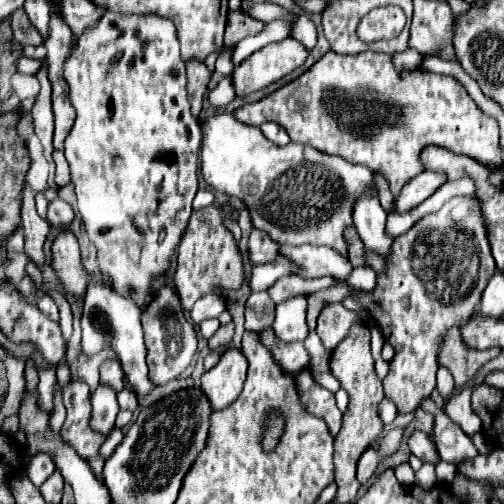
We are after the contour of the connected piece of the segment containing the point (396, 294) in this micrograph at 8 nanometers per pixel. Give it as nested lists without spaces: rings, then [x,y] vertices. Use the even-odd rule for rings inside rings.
[[[458,199],[458,203],[464,203],[464,209],[468,209],[464,215],[468,217],[452,217],[454,203],[448,201],[440,211],[426,215],[426,219],[414,223],[408,233],[396,237],[396,245],[392,245],[392,265],[388,265],[386,277],[378,277],[378,285],[372,293],[336,285],[308,297],[310,331],[316,329],[316,319],[326,303],[340,303],[346,295],[354,295],[362,301],[384,339],[396,349],[390,373],[384,379],[384,395],[394,401],[400,415],[414,413],[436,387],[436,355],[442,335],[448,327],[458,327],[470,317],[496,269],[488,243],[488,225],[480,207],[466,199]]]

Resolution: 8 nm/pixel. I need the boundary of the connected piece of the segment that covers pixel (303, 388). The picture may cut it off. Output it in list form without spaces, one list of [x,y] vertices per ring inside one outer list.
[[[300,373],[300,377],[296,377],[296,391],[300,393],[300,401],[304,403],[308,413],[312,413],[314,417],[324,419],[328,423],[330,435],[336,437],[336,433],[340,431],[342,411],[336,407],[334,393],[318,387],[312,381],[310,373]]]

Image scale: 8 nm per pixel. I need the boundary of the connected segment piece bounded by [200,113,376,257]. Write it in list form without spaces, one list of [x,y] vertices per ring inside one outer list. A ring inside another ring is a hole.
[[[230,113],[210,117],[200,125],[204,131],[204,181],[216,191],[240,197],[248,207],[254,229],[264,231],[278,245],[326,245],[342,257],[348,257],[344,231],[354,225],[354,205],[368,189],[376,189],[374,173],[368,167],[352,165],[336,155],[324,155],[302,143],[278,147],[268,141],[258,127],[240,123]],[[280,179],[282,187],[278,185]],[[272,187],[274,195],[270,195]],[[264,195],[266,201],[262,201]]]

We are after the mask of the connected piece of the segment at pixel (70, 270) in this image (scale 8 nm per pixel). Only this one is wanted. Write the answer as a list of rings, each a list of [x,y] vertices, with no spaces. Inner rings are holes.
[[[63,229],[52,245],[52,267],[56,271],[56,277],[62,281],[62,285],[72,293],[84,293],[86,289],[86,271],[80,265],[80,249],[78,241],[69,230]]]

